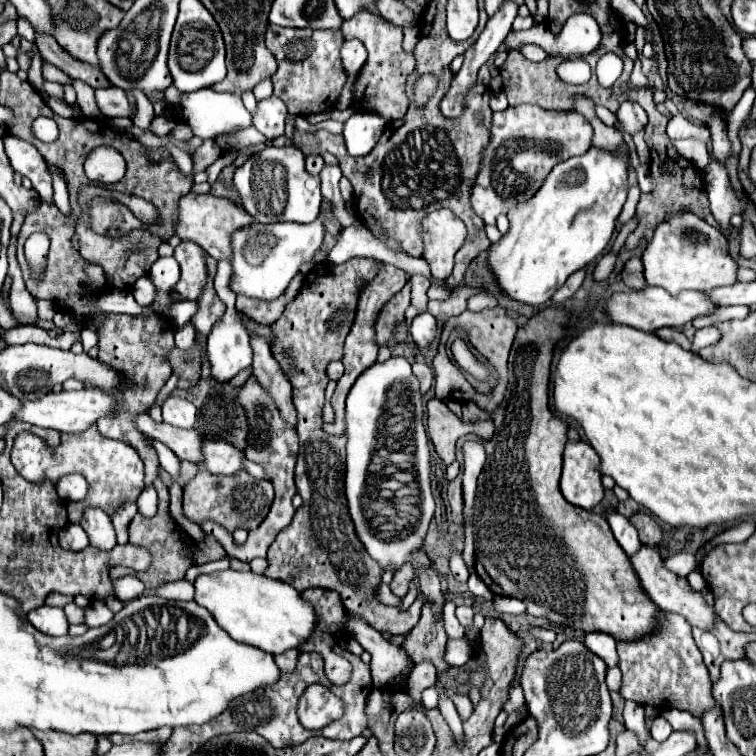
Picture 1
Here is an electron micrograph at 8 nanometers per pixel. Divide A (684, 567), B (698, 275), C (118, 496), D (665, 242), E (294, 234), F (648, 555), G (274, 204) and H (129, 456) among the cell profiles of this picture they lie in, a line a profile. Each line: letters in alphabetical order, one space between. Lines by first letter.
A
B D
C H
E
F
G

